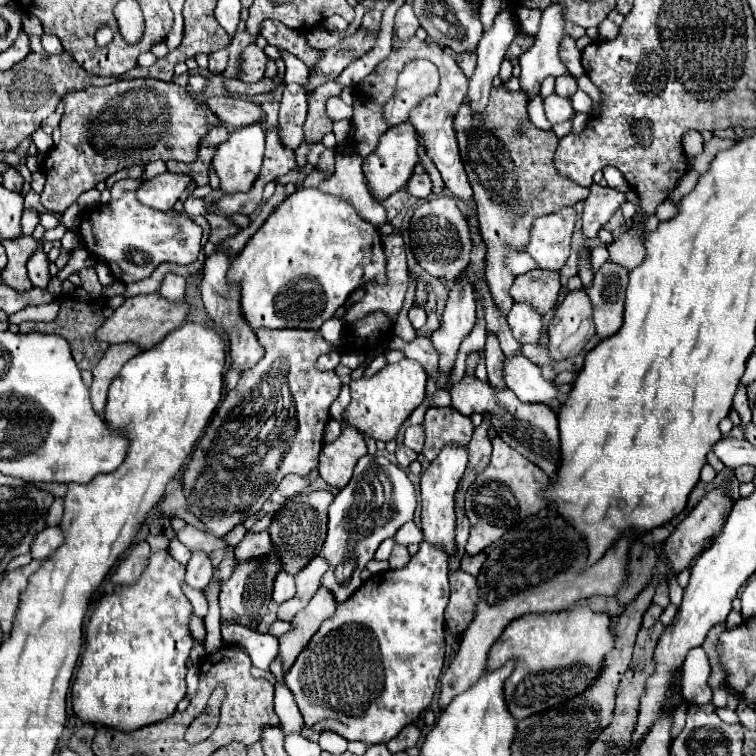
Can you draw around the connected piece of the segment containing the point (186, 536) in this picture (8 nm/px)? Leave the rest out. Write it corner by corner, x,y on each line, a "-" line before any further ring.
188,524
184,530
180,530
180,532
176,534
176,538
178,538
190,552
200,550
200,552
210,554
210,552
214,552
214,550
224,550
224,548
228,548
228,542
226,542
224,538
214,538
214,536
202,532
202,530
198,530
198,528
190,526
190,524

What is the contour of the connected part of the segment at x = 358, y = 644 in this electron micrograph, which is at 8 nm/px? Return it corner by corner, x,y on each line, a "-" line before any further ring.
422,542
408,566
372,574
346,604
338,604
334,616
322,622
320,630
284,676
304,718
304,726
318,734
328,730
346,740
360,740
372,746
392,740
404,726
412,724
430,706
444,666
444,608
448,596
448,556

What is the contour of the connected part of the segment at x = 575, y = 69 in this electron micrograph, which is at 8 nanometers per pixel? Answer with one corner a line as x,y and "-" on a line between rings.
562,38
562,44
560,44
560,50
558,50
558,56
560,56
562,64
568,68
568,72
570,72
574,78
578,78
580,74
585,73
581,63
581,52
574,48
572,38

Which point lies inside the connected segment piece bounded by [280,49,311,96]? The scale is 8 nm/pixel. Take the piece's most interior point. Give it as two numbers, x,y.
297,72

